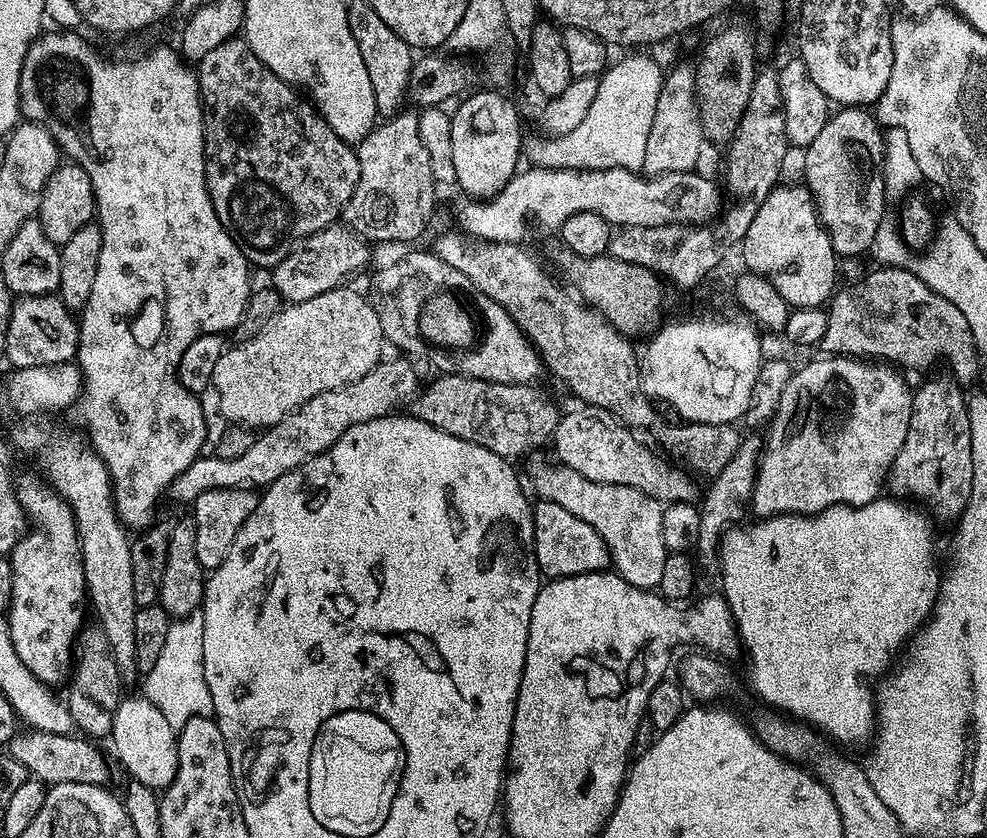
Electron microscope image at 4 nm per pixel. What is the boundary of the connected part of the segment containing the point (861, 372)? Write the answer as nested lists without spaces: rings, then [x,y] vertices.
[[[828,356],[820,358],[824,360],[812,360],[809,364],[797,367],[793,371],[790,382],[786,382],[786,390],[782,390],[782,398],[776,407],[776,414],[770,421],[772,427],[772,440],[765,439],[760,453],[760,464],[756,468],[756,481],[750,501],[750,512],[756,518],[769,516],[815,516],[817,512],[824,512],[827,508],[847,506],[849,508],[861,508],[863,504],[869,504],[871,500],[881,495],[880,487],[885,487],[888,479],[888,469],[892,467],[898,450],[902,450],[902,442],[906,442],[906,430],[910,426],[910,414],[912,413],[913,389],[899,376],[901,373],[895,367],[885,366],[880,362],[865,362],[860,358],[846,356]]]

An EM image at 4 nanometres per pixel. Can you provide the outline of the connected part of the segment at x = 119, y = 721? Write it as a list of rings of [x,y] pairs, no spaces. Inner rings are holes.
[[[147,697],[121,699],[115,710],[110,743],[119,762],[135,783],[153,790],[167,788],[177,776],[178,740],[177,731],[170,726],[162,712],[149,702]]]

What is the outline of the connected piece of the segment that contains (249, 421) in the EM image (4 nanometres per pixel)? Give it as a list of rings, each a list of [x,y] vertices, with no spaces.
[[[352,286],[335,288],[306,302],[285,303],[254,338],[224,351],[214,366],[212,388],[220,403],[218,412],[229,425],[270,428],[310,398],[358,382],[381,363],[386,341],[379,311],[348,287]]]

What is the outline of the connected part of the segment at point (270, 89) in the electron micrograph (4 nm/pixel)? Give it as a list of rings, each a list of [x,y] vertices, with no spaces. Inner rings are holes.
[[[233,38],[210,50],[206,58],[198,61],[198,79],[200,81],[200,103],[204,106],[204,173],[206,174],[206,186],[210,194],[210,202],[214,206],[214,214],[218,214],[218,222],[234,238],[234,242],[244,252],[249,265],[265,270],[271,270],[286,258],[293,247],[308,239],[309,236],[318,234],[324,228],[337,223],[343,217],[346,202],[350,202],[350,194],[354,194],[354,186],[360,181],[360,159],[356,156],[356,148],[348,144],[320,117],[315,107],[297,89],[288,84],[282,78],[275,76],[265,64],[250,50],[247,40]],[[239,116],[245,116],[252,123],[252,137],[249,140],[235,140],[232,137],[232,120]]]

